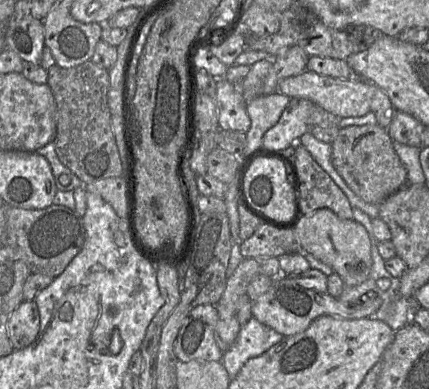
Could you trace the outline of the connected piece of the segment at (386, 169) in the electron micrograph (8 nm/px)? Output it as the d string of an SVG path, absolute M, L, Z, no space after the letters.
M377 124L349 126L339 130L332 145L332 164L347 186L363 201L380 204L407 185L407 171L394 149L387 129Z

